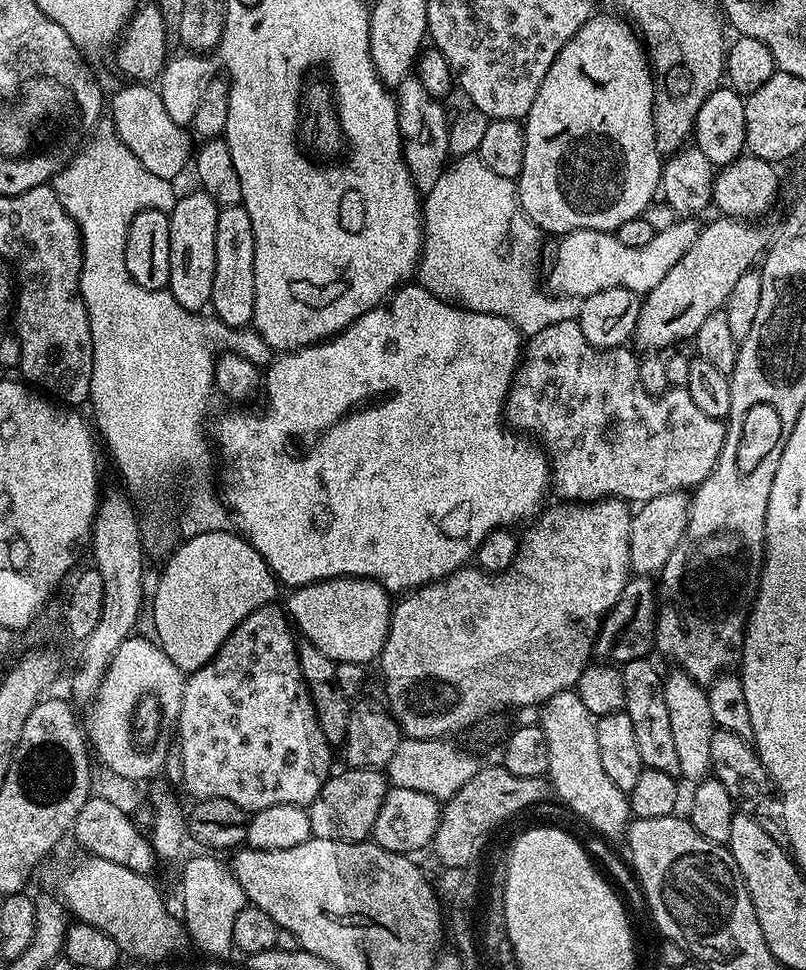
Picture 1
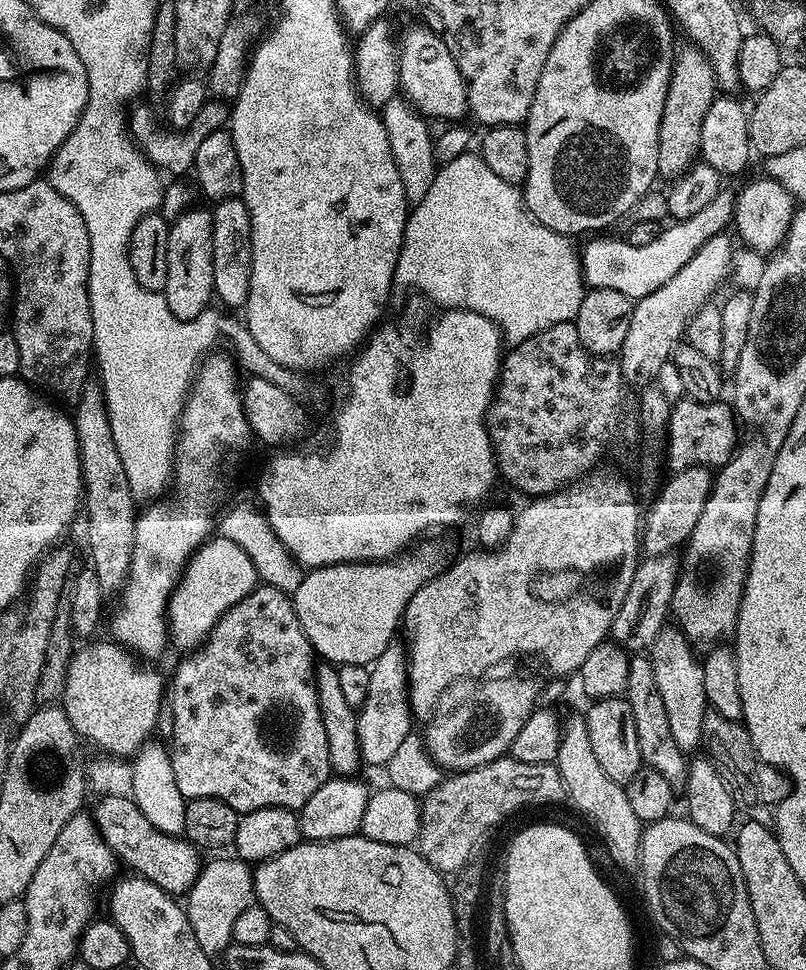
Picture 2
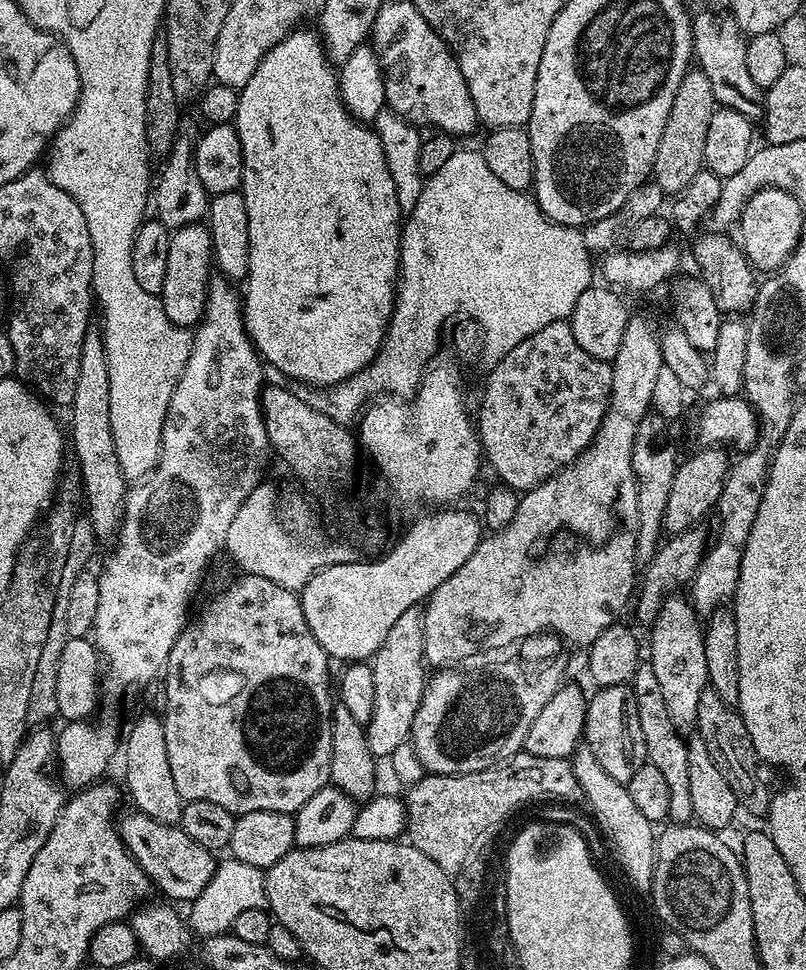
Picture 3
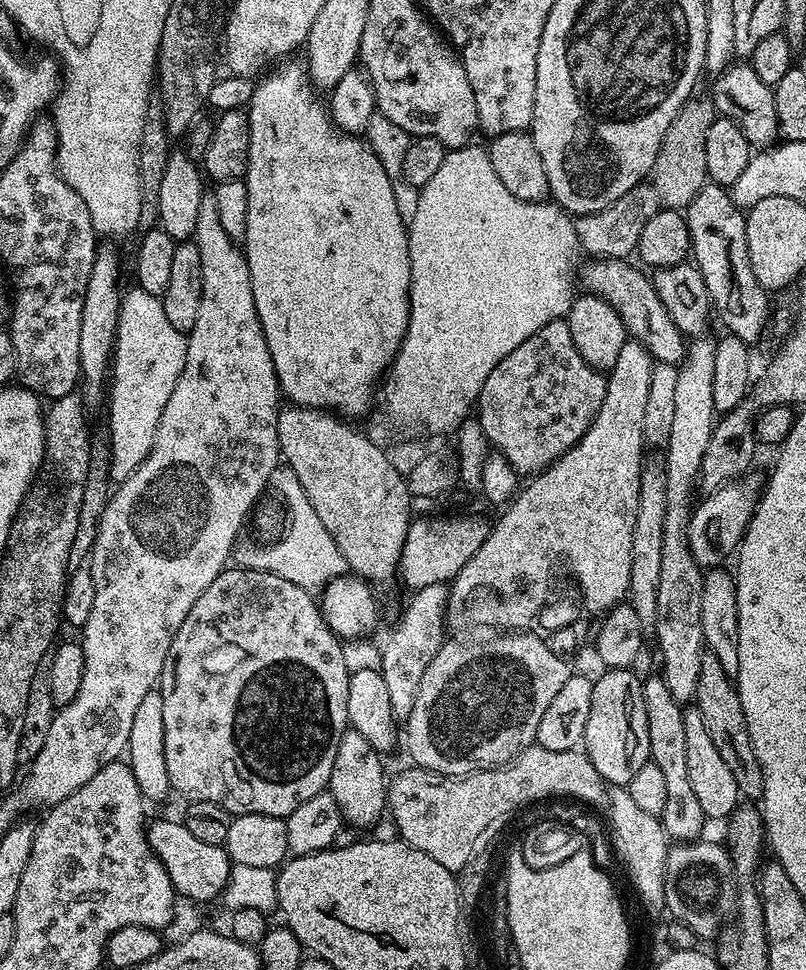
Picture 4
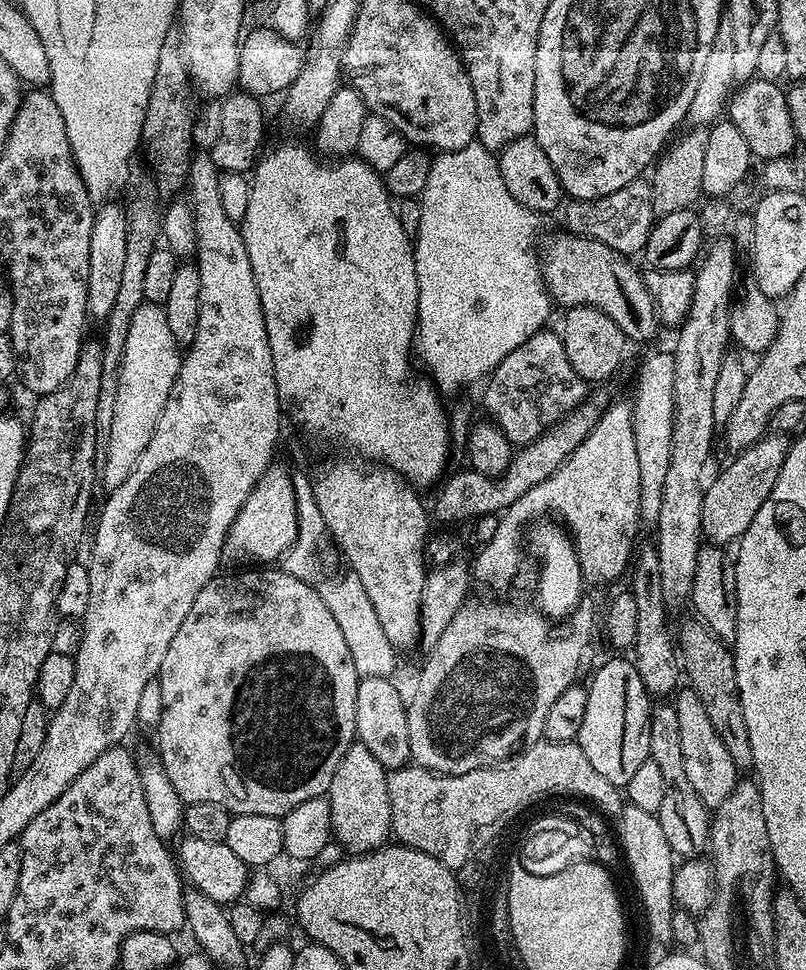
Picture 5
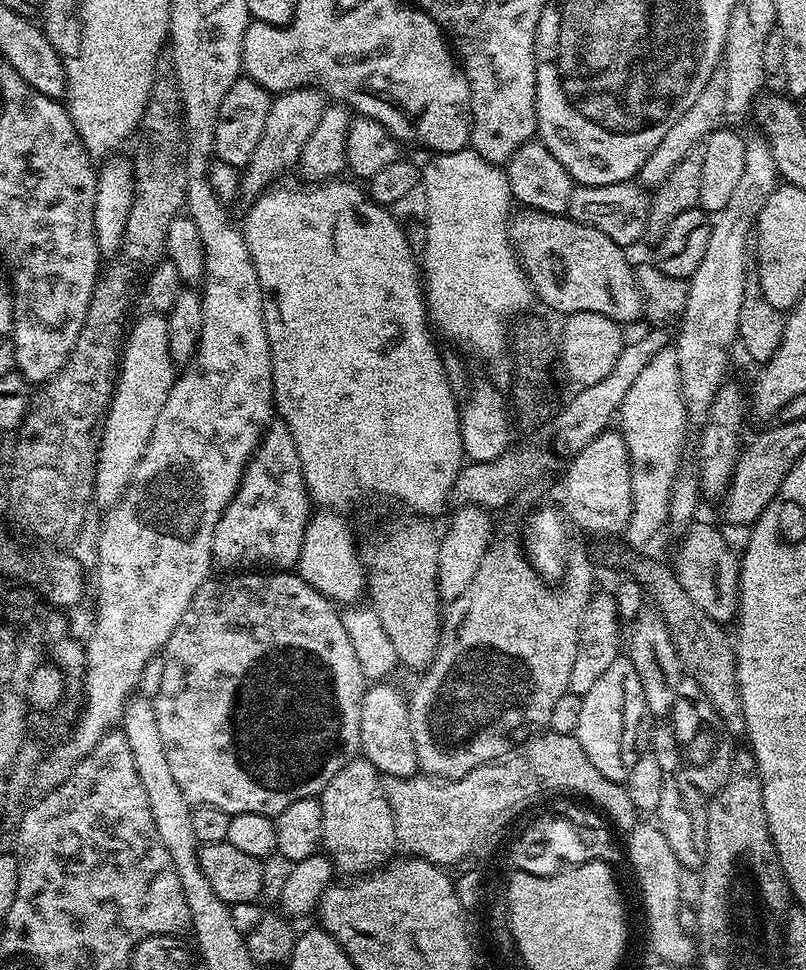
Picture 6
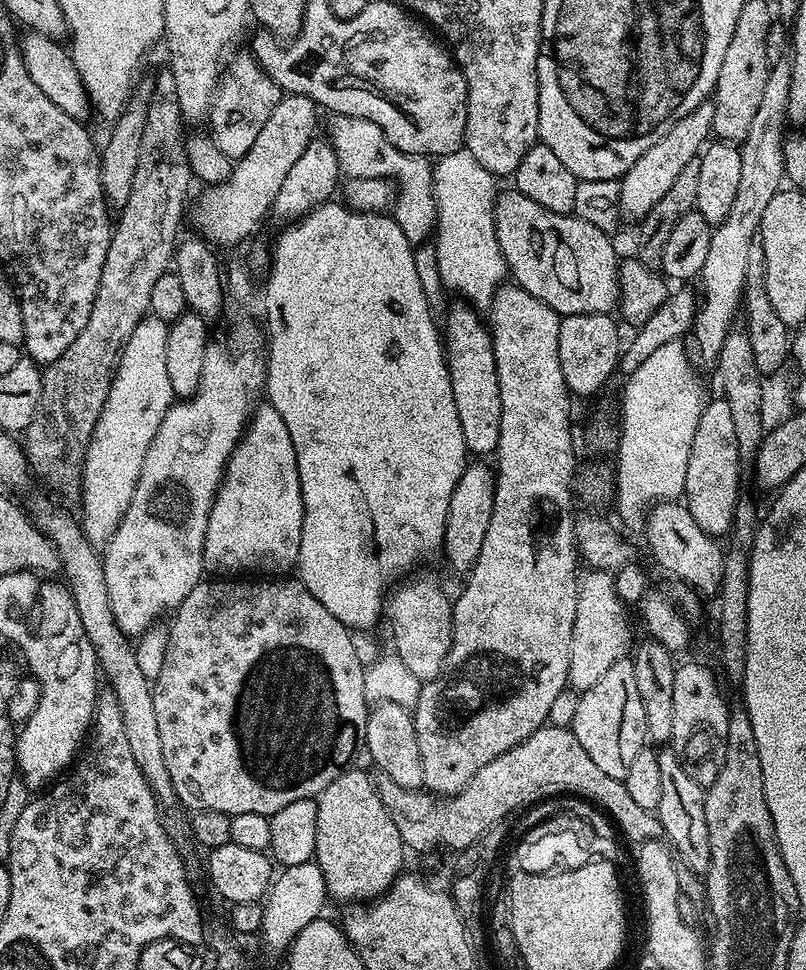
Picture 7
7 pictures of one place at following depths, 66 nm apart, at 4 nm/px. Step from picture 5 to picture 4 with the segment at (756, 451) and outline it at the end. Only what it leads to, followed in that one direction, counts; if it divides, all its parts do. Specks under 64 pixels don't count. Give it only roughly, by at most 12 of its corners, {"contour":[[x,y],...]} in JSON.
{"contour":[[729,480],[692,509],[701,566],[731,557],[756,513],[761,481]]}

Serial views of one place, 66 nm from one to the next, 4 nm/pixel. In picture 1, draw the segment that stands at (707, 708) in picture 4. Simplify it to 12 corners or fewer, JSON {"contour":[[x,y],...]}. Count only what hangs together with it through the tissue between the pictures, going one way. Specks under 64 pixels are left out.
{"contour":[[717,729],[715,779],[737,811],[787,847],[779,797],[755,749]]}

